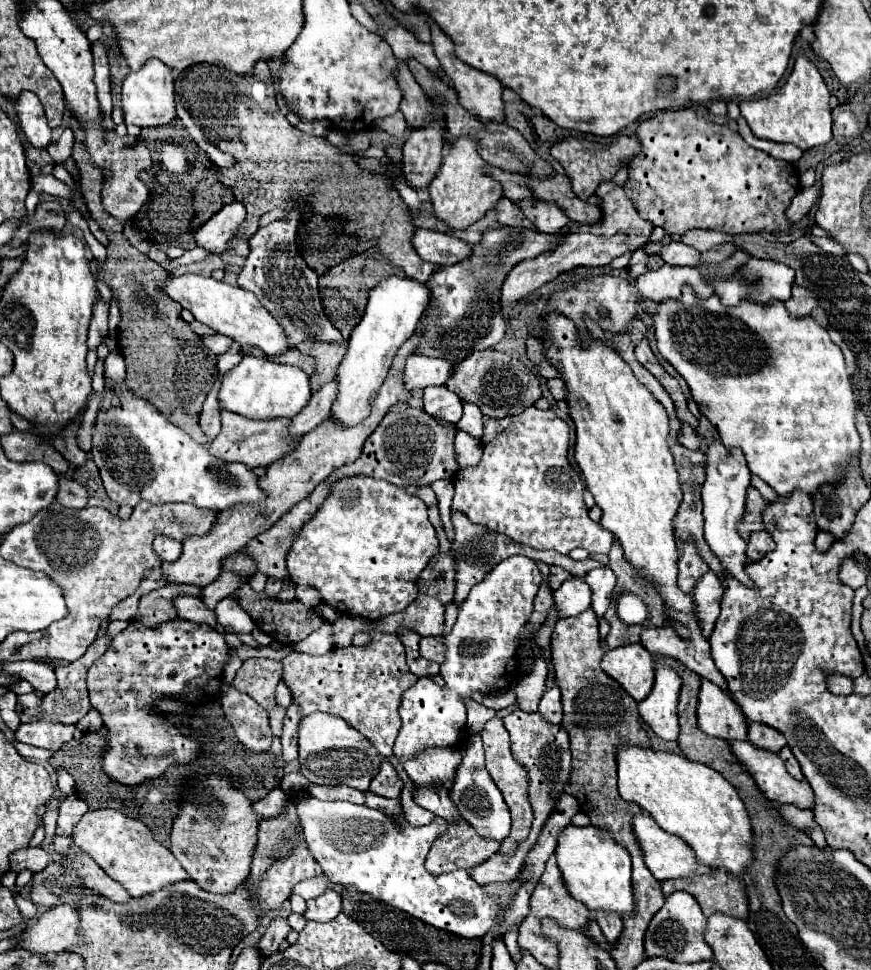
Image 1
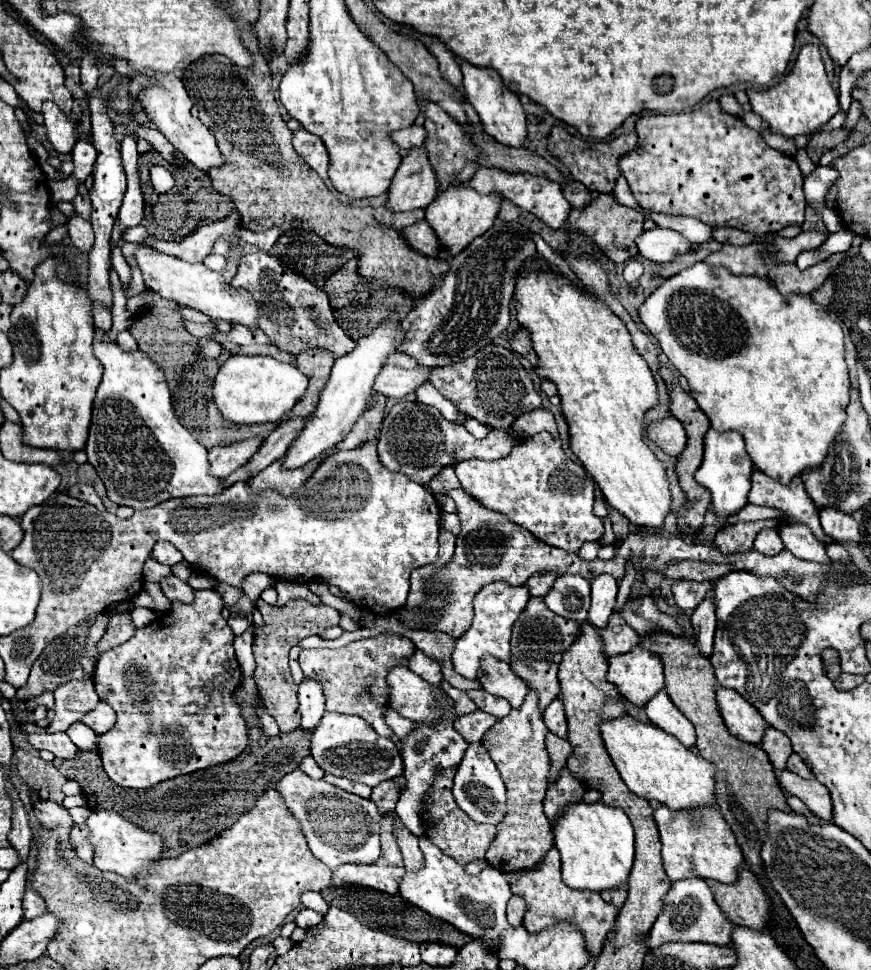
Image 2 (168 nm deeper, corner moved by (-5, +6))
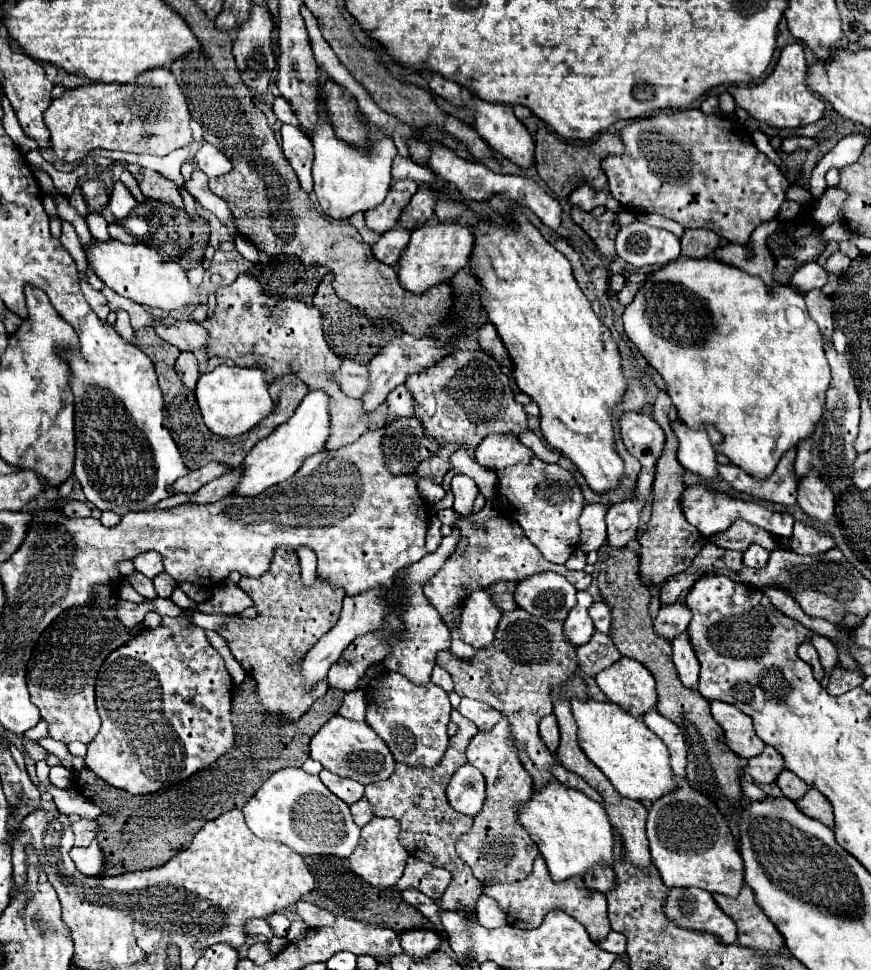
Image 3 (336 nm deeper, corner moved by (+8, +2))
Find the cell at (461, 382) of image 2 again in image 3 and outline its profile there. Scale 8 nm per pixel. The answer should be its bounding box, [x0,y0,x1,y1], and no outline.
[405,350,529,484]

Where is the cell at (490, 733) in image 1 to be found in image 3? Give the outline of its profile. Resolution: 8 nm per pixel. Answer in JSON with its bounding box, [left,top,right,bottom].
[457,716,539,886]

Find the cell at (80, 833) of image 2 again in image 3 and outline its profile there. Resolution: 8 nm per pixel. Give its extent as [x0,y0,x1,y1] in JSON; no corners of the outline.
[73,820,99,847]

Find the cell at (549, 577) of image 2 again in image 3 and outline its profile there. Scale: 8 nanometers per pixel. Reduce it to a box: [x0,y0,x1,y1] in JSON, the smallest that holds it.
[489,582,515,612]

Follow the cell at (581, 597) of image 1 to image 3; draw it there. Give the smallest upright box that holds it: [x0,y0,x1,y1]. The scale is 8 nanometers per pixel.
[515,572,577,622]

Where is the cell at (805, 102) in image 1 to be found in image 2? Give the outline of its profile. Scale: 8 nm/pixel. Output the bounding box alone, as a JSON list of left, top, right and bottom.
[746,44,840,138]

